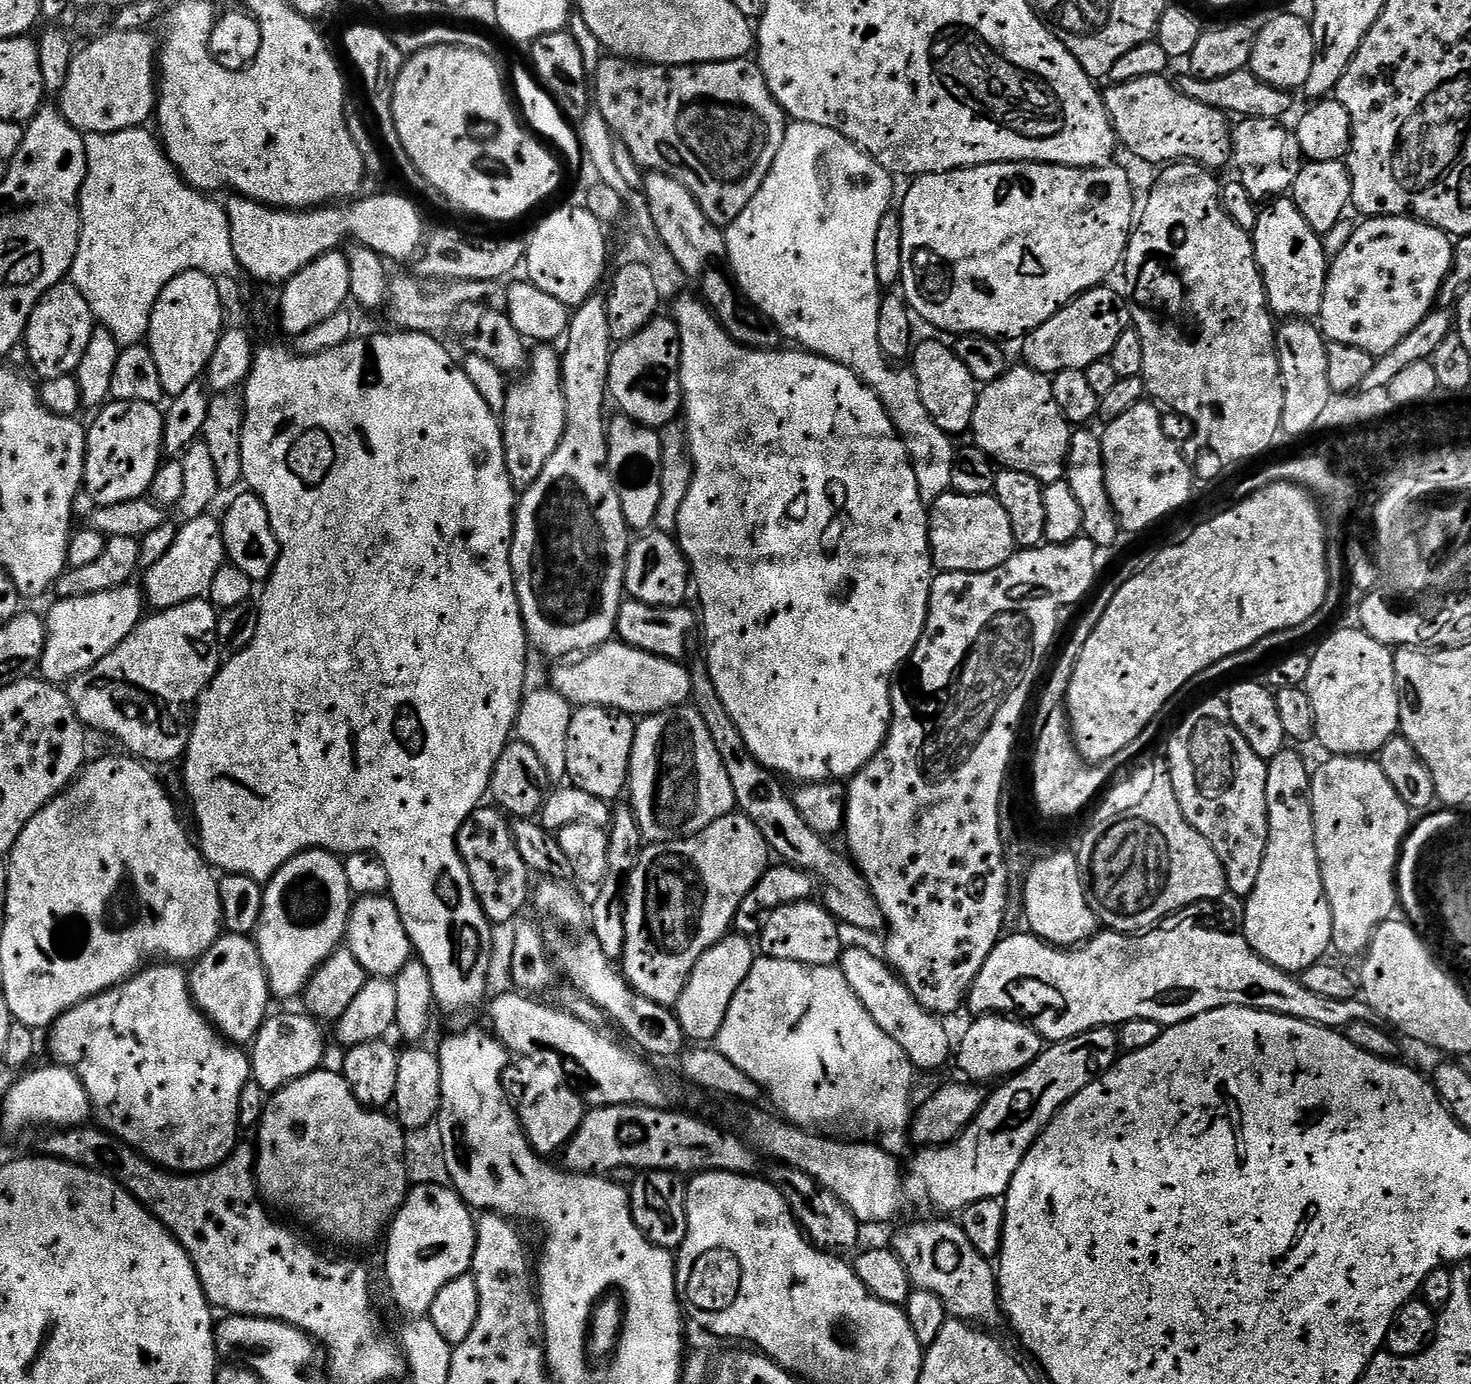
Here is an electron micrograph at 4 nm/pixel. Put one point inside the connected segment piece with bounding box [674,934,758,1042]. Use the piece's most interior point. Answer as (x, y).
(701, 1008)

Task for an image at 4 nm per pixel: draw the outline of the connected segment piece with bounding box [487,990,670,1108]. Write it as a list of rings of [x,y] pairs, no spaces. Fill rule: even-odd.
[[[519,990],[504,992],[501,996],[493,995],[488,1008],[490,1031],[513,1057],[525,1056],[528,1062],[555,1066],[562,1070],[568,1079],[568,1085],[584,1099],[585,1105],[592,1108],[605,1108],[606,1106],[622,1106],[623,1104],[641,1104],[647,1108],[668,1108],[668,1088],[664,1080],[647,1064],[649,1061],[643,1055],[637,1054],[631,1047],[623,1048],[616,1040],[611,1040],[595,1024],[582,1022],[582,1018],[574,1018],[574,1014],[565,1012],[563,1007],[551,1008],[548,1004],[539,1004],[539,999],[525,994]]]

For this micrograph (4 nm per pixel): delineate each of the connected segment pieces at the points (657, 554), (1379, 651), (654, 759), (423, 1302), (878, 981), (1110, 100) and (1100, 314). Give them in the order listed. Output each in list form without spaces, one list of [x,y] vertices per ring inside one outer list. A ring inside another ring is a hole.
[[[649,531],[631,541],[626,570],[624,590],[631,599],[649,604],[655,608],[675,608],[683,605],[690,596],[690,569],[679,543],[669,533]]]
[[[1359,627],[1340,628],[1329,631],[1327,635],[1319,641],[1320,649],[1311,653],[1312,661],[1310,662],[1310,678],[1306,678],[1303,689],[1307,692],[1310,702],[1314,702],[1314,718],[1316,719],[1315,739],[1320,740],[1322,747],[1332,756],[1367,756],[1379,754],[1382,746],[1390,742],[1392,736],[1397,735],[1400,730],[1400,699],[1398,698],[1398,686],[1396,685],[1396,675],[1394,674],[1394,652],[1391,647],[1374,638],[1370,638]]]
[[[695,706],[670,708],[657,716],[643,717],[637,723],[632,747],[630,796],[631,792],[630,807],[640,823],[641,834],[648,842],[685,840],[688,836],[696,836],[736,808],[726,766],[722,766],[722,758],[714,747],[714,738],[710,738],[710,730],[706,730],[706,722],[702,722],[702,714],[698,714]]]
[[[447,1183],[409,1187],[403,1206],[392,1217],[387,1229],[387,1240],[384,1268],[388,1271],[393,1302],[405,1312],[405,1317],[427,1317],[434,1298],[438,1298],[438,1290],[459,1276],[469,1275],[476,1249],[473,1209]]]
[[[845,947],[844,953],[840,955],[838,967],[850,982],[850,990],[858,994],[858,1002],[870,1010],[870,1018],[906,1050],[906,1058],[921,1073],[936,1072],[944,1063],[949,1063],[954,1052],[954,1040],[948,1037],[948,1032],[944,1029],[945,1021],[932,1012],[927,1012],[921,1004],[910,994],[908,987],[901,982],[879,955],[875,956],[868,948]]]
[[[1167,75],[1134,78],[1134,82],[1103,89],[1104,105],[1117,141],[1148,164],[1191,162],[1220,170],[1227,160],[1233,159],[1233,125],[1229,117],[1214,106],[1202,106],[1202,102],[1186,98],[1175,83],[1168,84],[1168,79]]]
[[[1109,286],[1091,288],[1078,298],[1074,298],[1054,318],[1042,322],[1023,337],[1023,363],[1034,371],[1049,378],[1062,370],[1084,371],[1094,362],[1108,359],[1114,350],[1114,342],[1122,338],[1122,334],[1132,323],[1132,309],[1129,301],[1124,300]]]

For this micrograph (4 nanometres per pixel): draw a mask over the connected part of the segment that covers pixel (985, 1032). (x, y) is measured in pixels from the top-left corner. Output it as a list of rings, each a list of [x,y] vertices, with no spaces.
[[[980,1014],[964,1032],[964,1037],[958,1040],[958,1047],[954,1052],[954,1064],[960,1067],[961,1077],[985,1086],[991,1080],[1003,1081],[1017,1072],[1026,1070],[1036,1061],[1045,1050],[1046,1041],[1037,1032],[1024,1023],[1023,1020],[999,1014]]]

